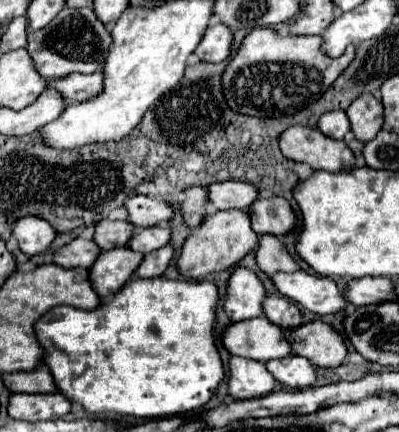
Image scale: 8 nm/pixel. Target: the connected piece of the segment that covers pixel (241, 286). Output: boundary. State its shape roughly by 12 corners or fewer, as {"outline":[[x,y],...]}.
{"outline":[[236,267],[224,309],[232,321],[264,315],[266,291],[254,271]]}

